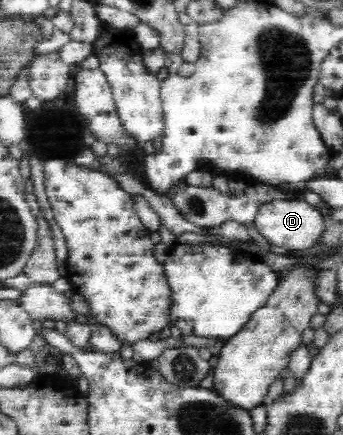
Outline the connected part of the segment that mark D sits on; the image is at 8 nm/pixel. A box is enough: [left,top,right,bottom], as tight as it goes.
[253,194,326,251]

